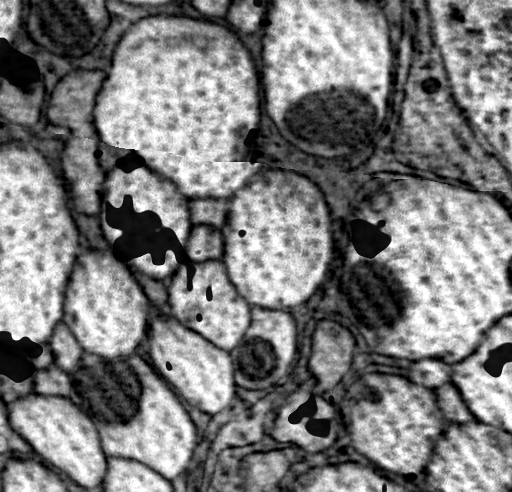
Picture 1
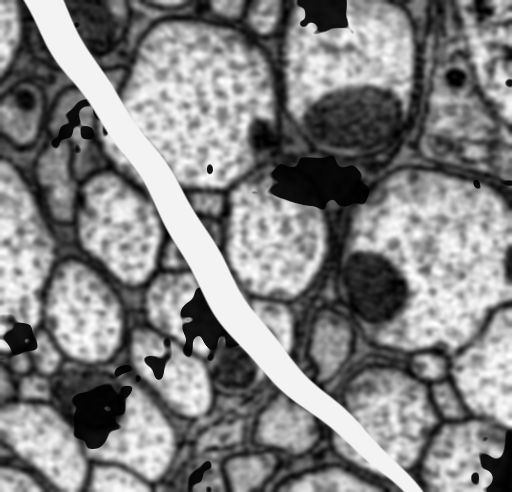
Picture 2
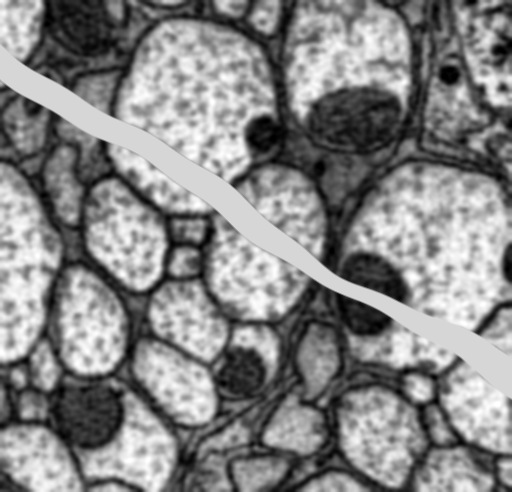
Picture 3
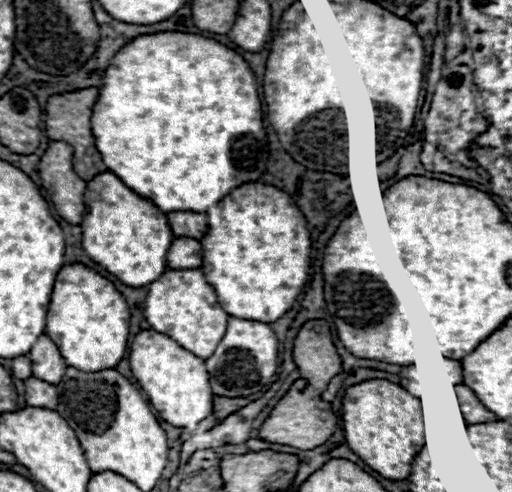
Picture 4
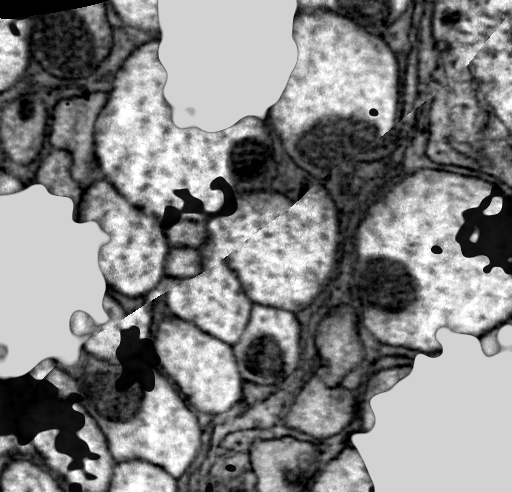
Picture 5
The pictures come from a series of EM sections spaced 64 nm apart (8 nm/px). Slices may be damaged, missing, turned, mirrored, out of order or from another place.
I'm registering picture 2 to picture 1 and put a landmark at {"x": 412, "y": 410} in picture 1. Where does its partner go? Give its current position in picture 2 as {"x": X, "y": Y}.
{"x": 405, "y": 403}

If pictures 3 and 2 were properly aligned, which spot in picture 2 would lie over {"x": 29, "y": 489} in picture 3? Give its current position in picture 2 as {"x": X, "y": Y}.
{"x": 37, "y": 470}

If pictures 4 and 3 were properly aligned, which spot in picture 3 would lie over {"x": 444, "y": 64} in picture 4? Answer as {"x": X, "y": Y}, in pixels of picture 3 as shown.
{"x": 435, "y": 59}

